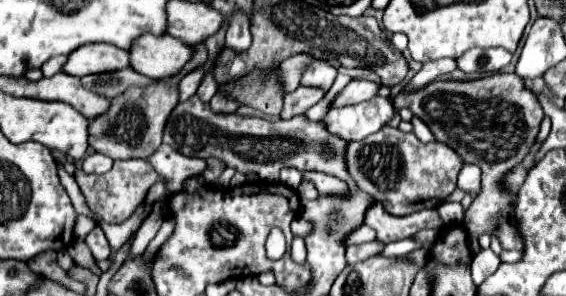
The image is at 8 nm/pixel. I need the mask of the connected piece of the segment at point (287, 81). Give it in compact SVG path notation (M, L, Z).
M297 54L282 61L280 75L284 92L290 93L299 87L303 72L315 60L310 54Z

